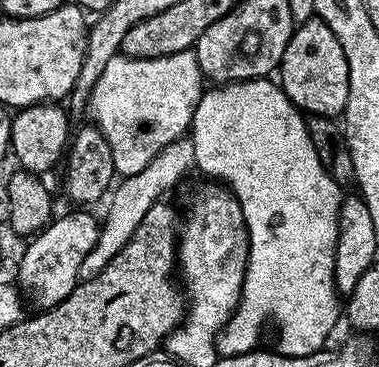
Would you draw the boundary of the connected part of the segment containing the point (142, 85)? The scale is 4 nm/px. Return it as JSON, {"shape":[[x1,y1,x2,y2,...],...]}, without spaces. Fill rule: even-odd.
{"shape":[[193,50,156,58,130,58,123,54,110,58,90,93,87,111,108,140,115,173,123,178,142,171,164,146,183,137,189,131,191,117,203,93,202,69]]}

